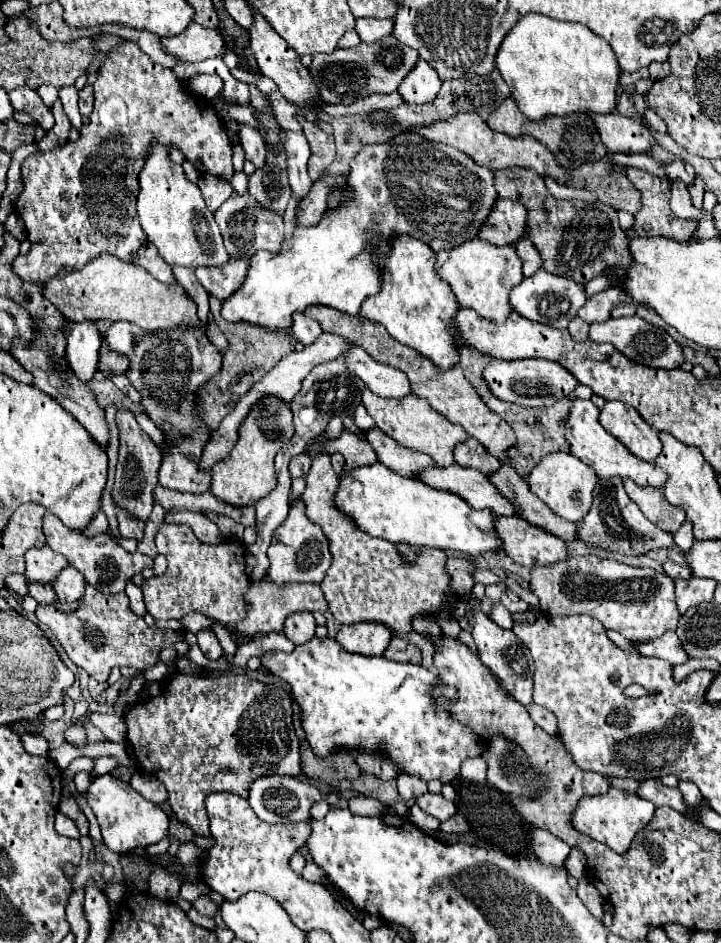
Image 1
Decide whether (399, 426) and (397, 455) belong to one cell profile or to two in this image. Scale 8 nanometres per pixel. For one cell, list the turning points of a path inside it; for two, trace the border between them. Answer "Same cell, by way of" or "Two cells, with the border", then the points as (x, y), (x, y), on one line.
Two cells, with the border (375, 427), (383, 430), (398, 444), (428, 454), (435, 462), (435, 465)

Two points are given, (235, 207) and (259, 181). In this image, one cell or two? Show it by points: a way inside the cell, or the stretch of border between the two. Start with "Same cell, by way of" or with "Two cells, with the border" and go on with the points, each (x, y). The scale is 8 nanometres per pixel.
Two cells, with the border (247, 193), (252, 198), (255, 198), (256, 202), (260, 203), (260, 206), (282, 215)

